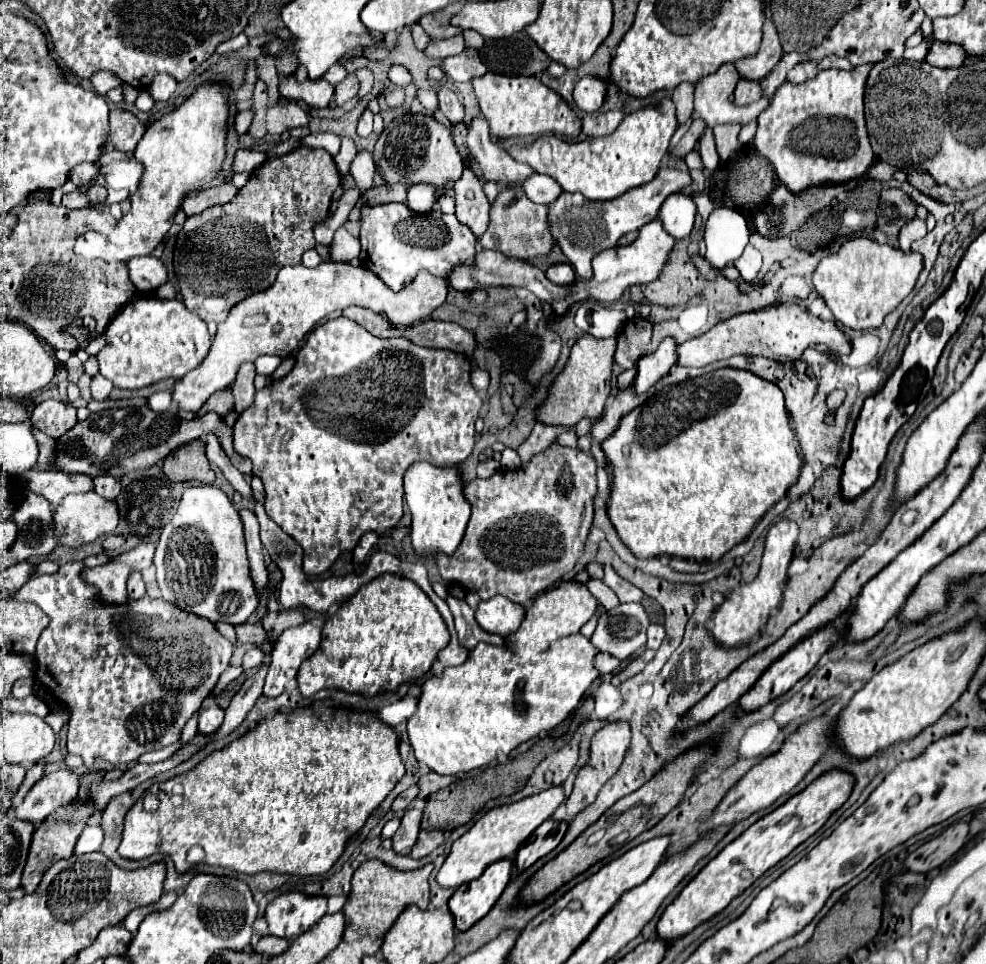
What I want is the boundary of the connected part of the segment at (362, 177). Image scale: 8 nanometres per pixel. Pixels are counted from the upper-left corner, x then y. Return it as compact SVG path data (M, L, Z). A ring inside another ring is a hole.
M360 150L350 164L350 174L360 192L366 192L368 188L372 188L374 172L376 172L376 164L372 160L372 154L366 150Z

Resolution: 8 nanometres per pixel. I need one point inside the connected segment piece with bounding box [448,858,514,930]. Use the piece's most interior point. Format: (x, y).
(470, 902)

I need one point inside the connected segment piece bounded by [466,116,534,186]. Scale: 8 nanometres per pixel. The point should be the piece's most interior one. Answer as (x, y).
(496, 165)

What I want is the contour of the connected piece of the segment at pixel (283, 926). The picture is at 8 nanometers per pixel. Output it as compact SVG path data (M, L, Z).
M286 892L274 898L266 908L270 934L280 938L296 938L312 928L326 914L324 896L308 896L302 892Z

